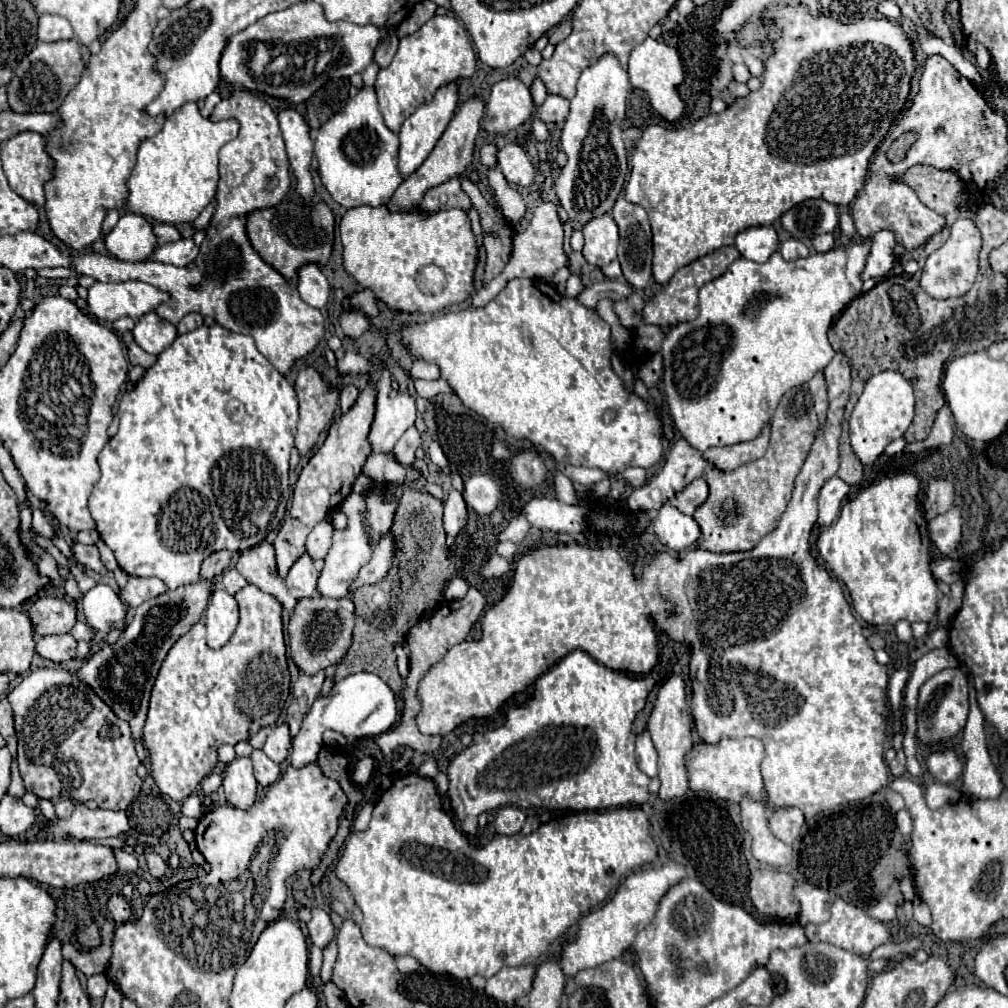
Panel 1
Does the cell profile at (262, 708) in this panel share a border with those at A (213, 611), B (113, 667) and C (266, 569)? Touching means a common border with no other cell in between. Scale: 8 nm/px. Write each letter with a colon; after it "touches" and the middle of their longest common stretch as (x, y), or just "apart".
A: touches (206, 639)
B: touches (159, 672)
C: touches (267, 593)

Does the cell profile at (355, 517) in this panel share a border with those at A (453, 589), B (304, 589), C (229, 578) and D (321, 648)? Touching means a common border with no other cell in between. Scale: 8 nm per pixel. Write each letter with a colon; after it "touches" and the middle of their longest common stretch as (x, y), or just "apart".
A: apart
B: touches (316, 584)
C: apart
D: touches (331, 597)

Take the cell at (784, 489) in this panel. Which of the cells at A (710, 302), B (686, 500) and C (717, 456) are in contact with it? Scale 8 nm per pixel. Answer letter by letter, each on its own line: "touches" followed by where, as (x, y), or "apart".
A: touches (787, 391)
B: touches (706, 497)
C: touches (748, 461)

